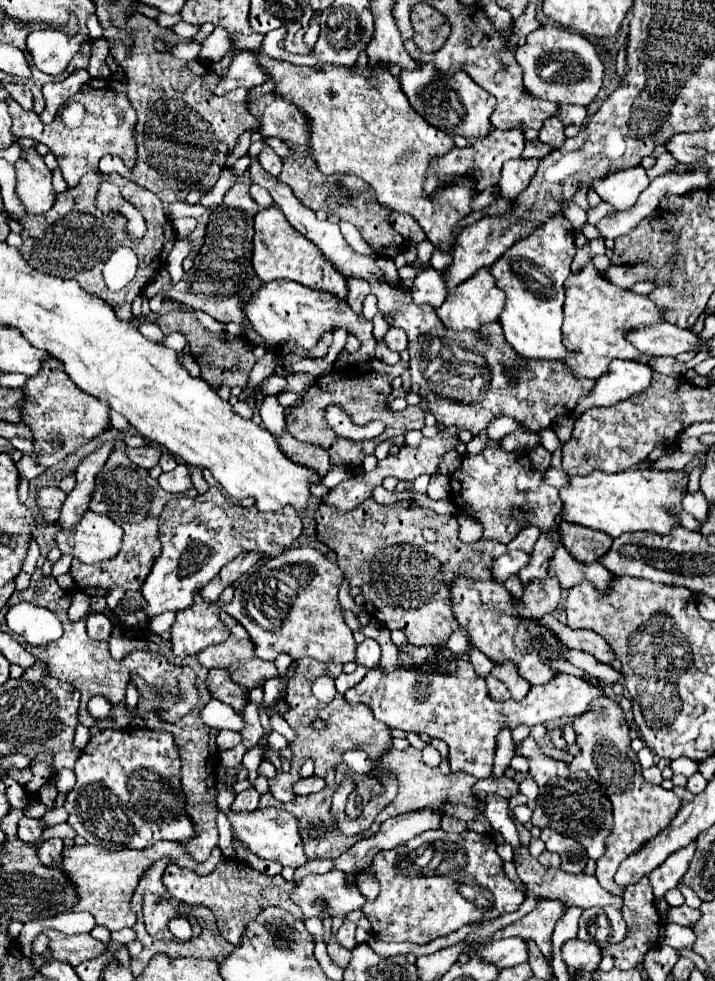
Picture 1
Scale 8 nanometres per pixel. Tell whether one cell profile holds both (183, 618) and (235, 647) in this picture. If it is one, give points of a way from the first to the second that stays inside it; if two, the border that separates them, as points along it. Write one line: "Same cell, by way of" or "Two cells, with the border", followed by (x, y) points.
Two cells, with the border (194, 659), (204, 648), (221, 644), (230, 639), (230, 628), (221, 619), (223, 611)

